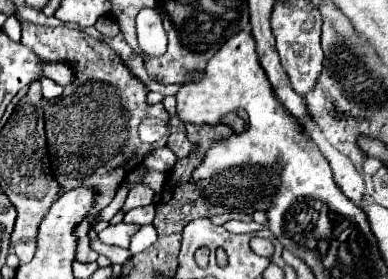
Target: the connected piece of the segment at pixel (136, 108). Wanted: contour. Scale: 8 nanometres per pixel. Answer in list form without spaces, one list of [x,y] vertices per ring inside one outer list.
[[[22,23],[20,43],[30,47],[36,55],[46,61],[68,61],[76,71],[74,83],[64,87],[64,93],[58,99],[44,103],[44,117],[48,149],[52,161],[56,161],[54,173],[62,191],[76,189],[82,185],[92,187],[96,191],[92,215],[76,229],[76,261],[90,263],[96,261],[98,255],[88,245],[88,231],[98,223],[100,211],[114,199],[116,189],[120,187],[128,171],[136,169],[144,161],[148,151],[166,143],[166,137],[156,145],[142,143],[138,139],[138,125],[142,123],[142,119],[154,115],[168,122],[169,115],[162,105],[146,103],[146,85],[124,65],[120,55],[110,49],[108,43],[86,35],[84,31]]]

